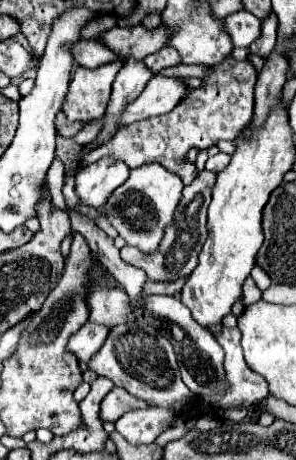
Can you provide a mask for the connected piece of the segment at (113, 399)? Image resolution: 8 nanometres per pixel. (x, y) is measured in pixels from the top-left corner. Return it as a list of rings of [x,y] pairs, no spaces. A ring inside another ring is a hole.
[[[115,386],[105,396],[105,400],[101,402],[101,420],[115,422],[117,418],[123,416],[123,412],[129,412],[129,410],[135,410],[135,408],[149,408],[149,406],[145,404],[145,400],[125,392],[125,388]]]

